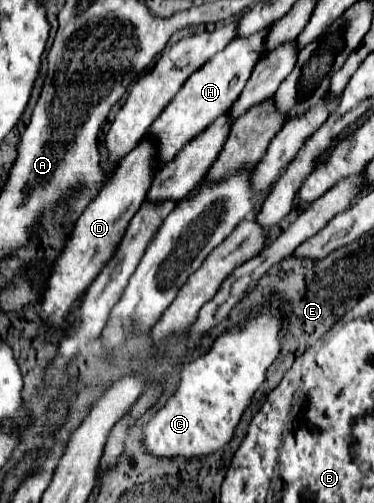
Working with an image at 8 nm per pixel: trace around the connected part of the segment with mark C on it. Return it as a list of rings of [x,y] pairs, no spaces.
[[[259,311],[253,319],[247,321],[243,329],[227,331],[215,341],[215,345],[205,355],[187,363],[181,371],[181,385],[179,385],[177,395],[173,395],[167,401],[167,405],[159,409],[153,419],[149,419],[145,427],[147,451],[153,455],[163,455],[163,457],[183,455],[191,459],[195,455],[213,453],[227,444],[233,437],[233,429],[239,423],[241,413],[251,401],[251,395],[261,387],[267,367],[275,361],[279,353],[279,329],[281,329],[281,323],[275,311]]]

